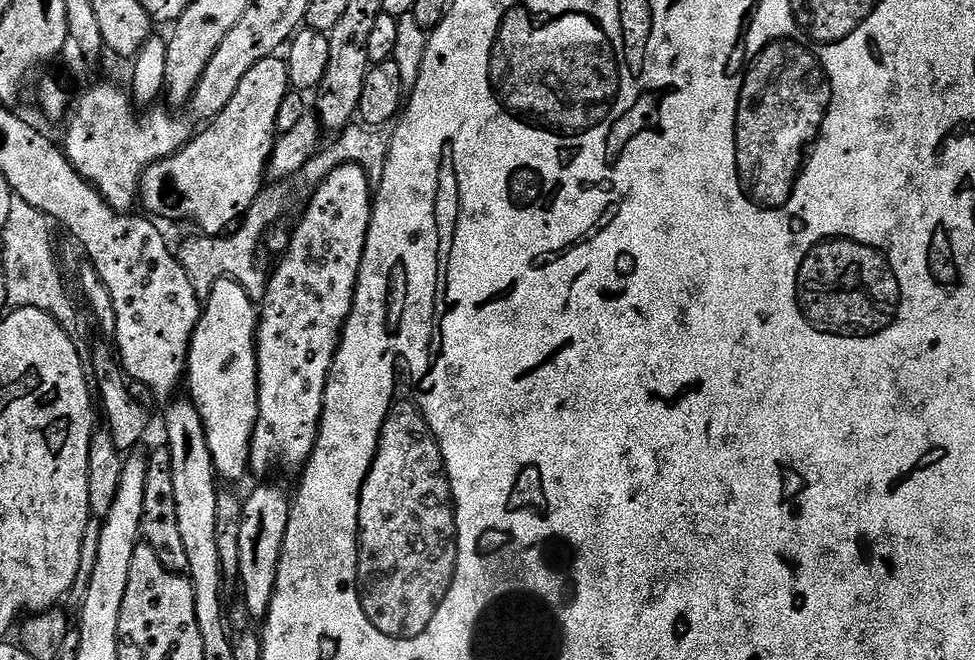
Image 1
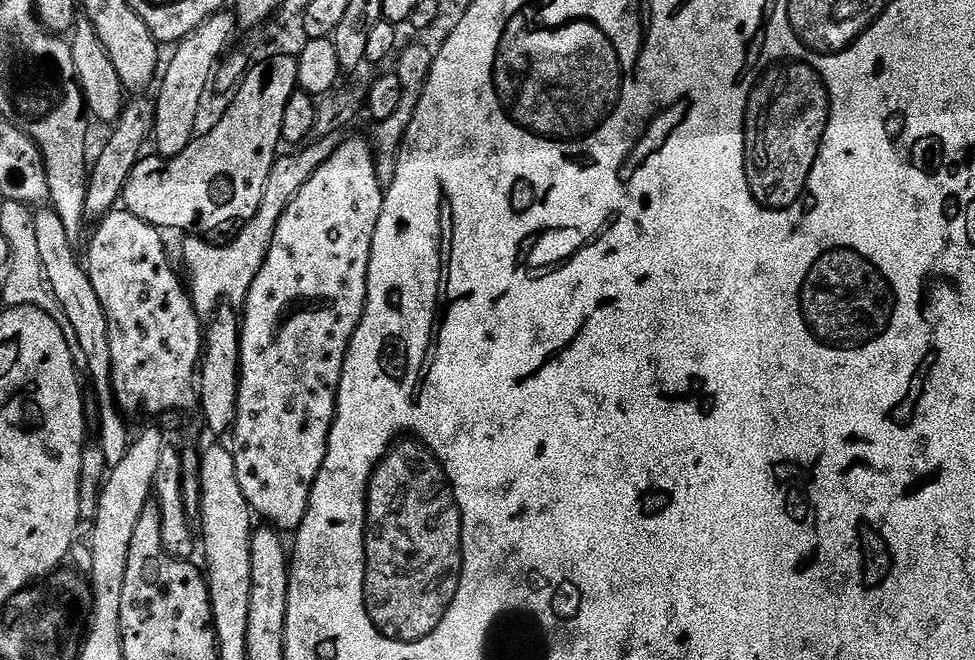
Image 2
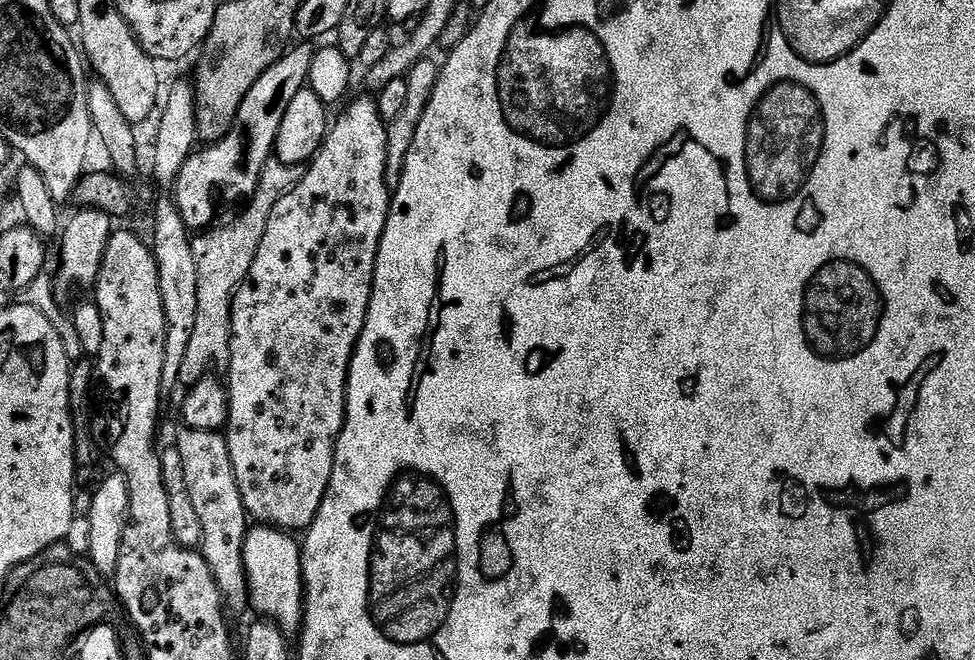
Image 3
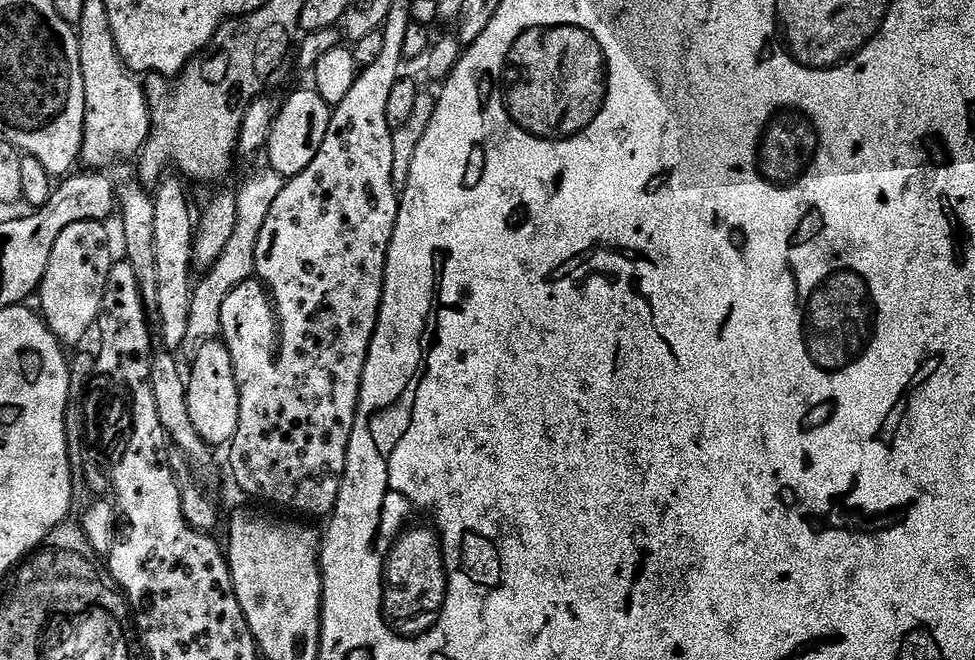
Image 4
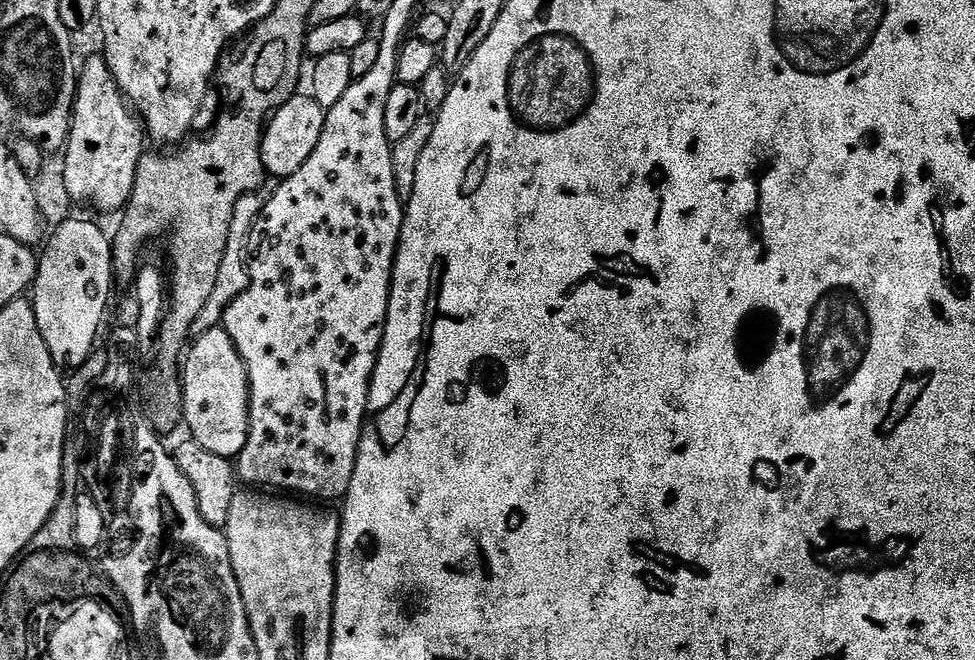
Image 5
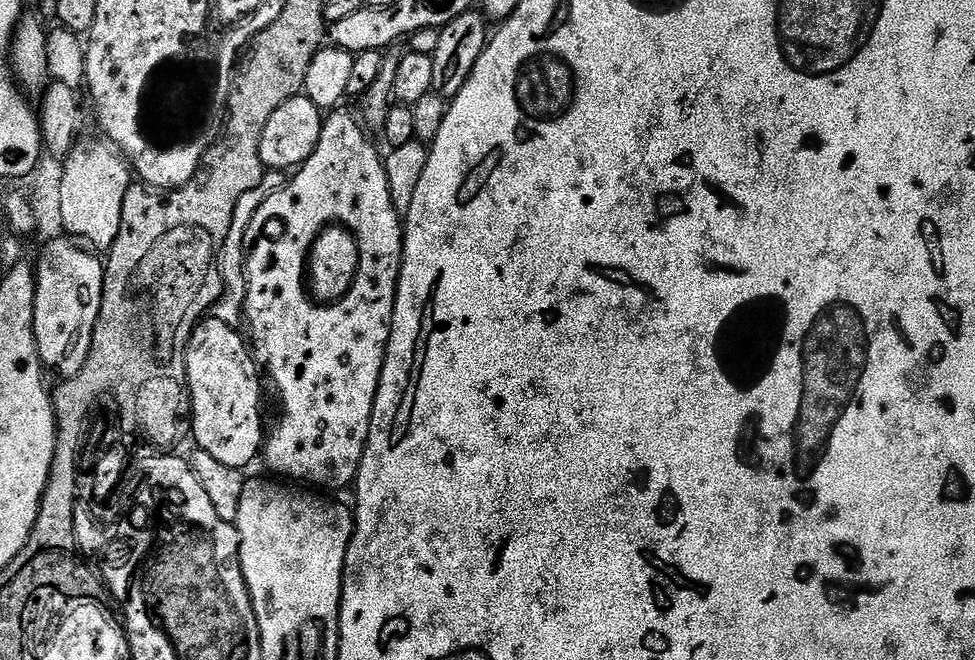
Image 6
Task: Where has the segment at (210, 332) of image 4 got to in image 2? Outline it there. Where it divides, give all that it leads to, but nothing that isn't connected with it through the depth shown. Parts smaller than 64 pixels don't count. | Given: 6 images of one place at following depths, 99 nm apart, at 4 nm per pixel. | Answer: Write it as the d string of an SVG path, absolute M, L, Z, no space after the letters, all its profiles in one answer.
M335 135L328 137L315 137L311 142L305 143L299 150L292 150L289 156L277 155L274 166L270 170L270 178L266 182L266 190L262 194L262 202L254 214L254 218L243 221L240 233L229 244L215 248L207 244L207 239L196 234L188 234L184 240L184 264L188 267L187 279L190 281L190 295L192 305L202 318L215 317L216 312L225 302L243 302L248 298L248 291L262 268L262 262L268 253L270 242L274 238L274 230L278 226L278 218L286 210L288 203L310 182L310 174L334 154L338 143Z

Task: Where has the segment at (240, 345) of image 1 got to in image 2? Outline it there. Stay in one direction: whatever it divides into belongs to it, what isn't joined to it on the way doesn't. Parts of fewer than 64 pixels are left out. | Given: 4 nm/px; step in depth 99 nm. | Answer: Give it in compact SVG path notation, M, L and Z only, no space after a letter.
M221 306L216 312L212 324L206 328L206 351L202 356L202 380L204 376L204 400L202 396L202 408L204 404L204 416L208 419L208 428L212 432L227 433L236 419L236 399L238 398L238 386L240 385L240 321L232 306Z

